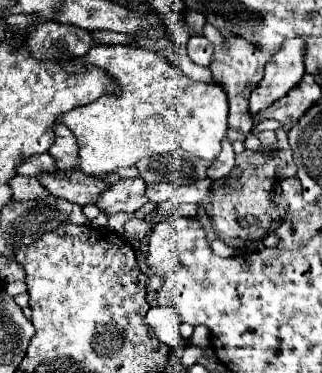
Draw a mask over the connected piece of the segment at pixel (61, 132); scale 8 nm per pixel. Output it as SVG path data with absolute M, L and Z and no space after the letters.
M55 124L55 142L49 148L49 154L55 158L57 170L77 168L77 140L65 124Z

